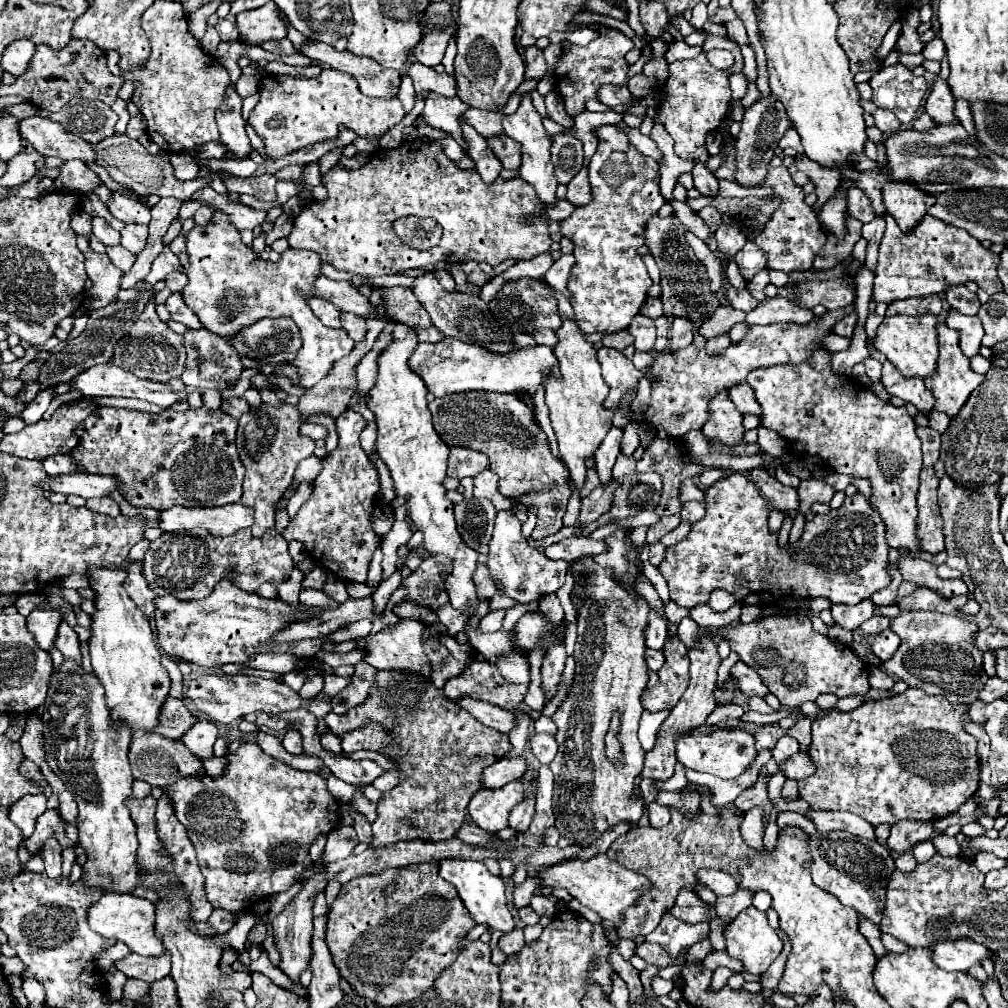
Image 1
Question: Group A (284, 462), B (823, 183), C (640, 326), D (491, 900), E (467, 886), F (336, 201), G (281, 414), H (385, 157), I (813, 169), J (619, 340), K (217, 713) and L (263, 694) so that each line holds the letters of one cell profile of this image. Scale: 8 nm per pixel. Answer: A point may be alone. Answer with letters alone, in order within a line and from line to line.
A G
B I
C
D E
F H
J
K L

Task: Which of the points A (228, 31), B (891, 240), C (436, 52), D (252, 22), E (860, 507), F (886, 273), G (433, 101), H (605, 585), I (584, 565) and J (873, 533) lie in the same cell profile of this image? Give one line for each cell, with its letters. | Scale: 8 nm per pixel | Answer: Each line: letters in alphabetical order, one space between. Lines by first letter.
A
B F
C
D
E J
G
H I

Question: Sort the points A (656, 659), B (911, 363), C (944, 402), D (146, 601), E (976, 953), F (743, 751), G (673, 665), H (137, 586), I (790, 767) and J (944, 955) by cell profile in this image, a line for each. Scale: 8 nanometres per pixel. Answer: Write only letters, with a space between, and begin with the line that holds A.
A
B
C
D H
E J
F
G
I

